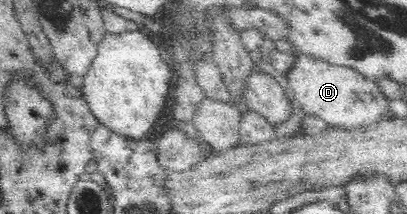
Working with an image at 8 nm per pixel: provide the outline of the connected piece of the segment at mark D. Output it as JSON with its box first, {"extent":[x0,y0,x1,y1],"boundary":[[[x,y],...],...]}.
{"extent":[285,56,390,129],"boundary":[[[296,56],[291,72],[285,75],[288,91],[301,105],[301,111],[324,121],[324,126],[353,129],[390,119],[389,102],[379,84],[349,67],[338,67],[311,57]]]}

